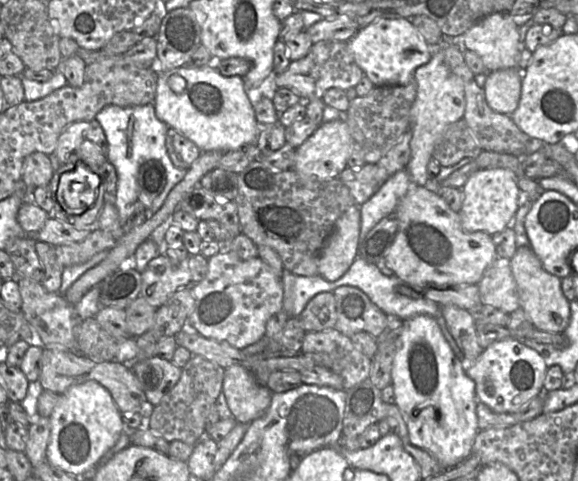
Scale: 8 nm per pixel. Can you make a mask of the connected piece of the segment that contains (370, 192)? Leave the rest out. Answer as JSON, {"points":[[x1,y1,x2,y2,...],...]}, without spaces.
{"points":[[365,164,359,169,345,168,339,179,346,185,358,206,370,199,389,179,384,168]]}

